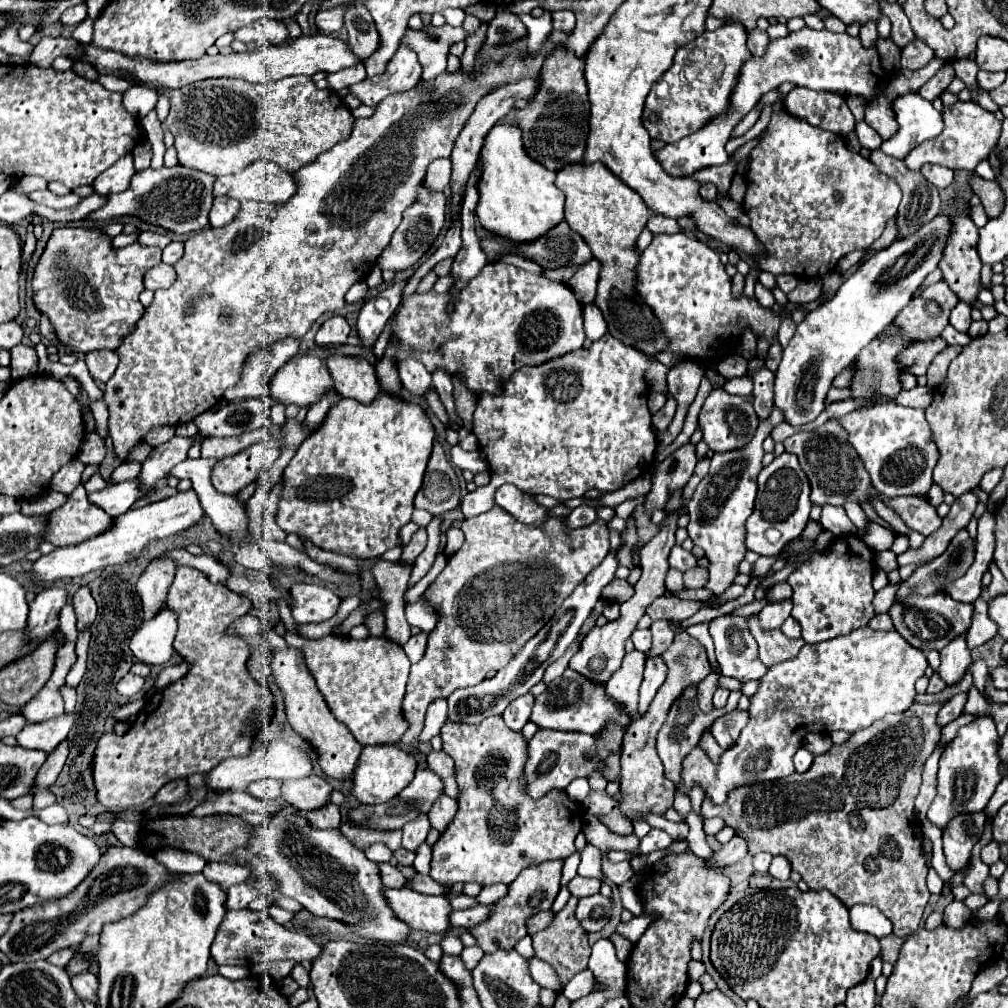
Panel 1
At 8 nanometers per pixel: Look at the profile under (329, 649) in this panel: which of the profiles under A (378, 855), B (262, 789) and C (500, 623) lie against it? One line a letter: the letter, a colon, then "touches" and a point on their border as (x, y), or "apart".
A: apart
B: apart
C: touches (402, 705)

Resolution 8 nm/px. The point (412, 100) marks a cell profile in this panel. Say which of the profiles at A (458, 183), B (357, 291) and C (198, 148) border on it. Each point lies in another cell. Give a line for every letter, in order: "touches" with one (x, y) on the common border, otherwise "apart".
A: touches (477, 103)
B: touches (349, 288)
C: touches (329, 148)

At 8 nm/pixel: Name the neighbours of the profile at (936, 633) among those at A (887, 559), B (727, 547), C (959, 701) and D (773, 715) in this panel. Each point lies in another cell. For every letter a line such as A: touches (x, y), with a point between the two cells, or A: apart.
A: apart
B: apart
C: apart
D: touches (909, 642)

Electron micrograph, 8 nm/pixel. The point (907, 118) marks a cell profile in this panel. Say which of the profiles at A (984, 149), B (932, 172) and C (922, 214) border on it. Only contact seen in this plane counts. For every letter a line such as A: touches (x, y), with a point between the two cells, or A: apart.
A: touches (928, 139)
B: apart
C: touches (890, 154)

